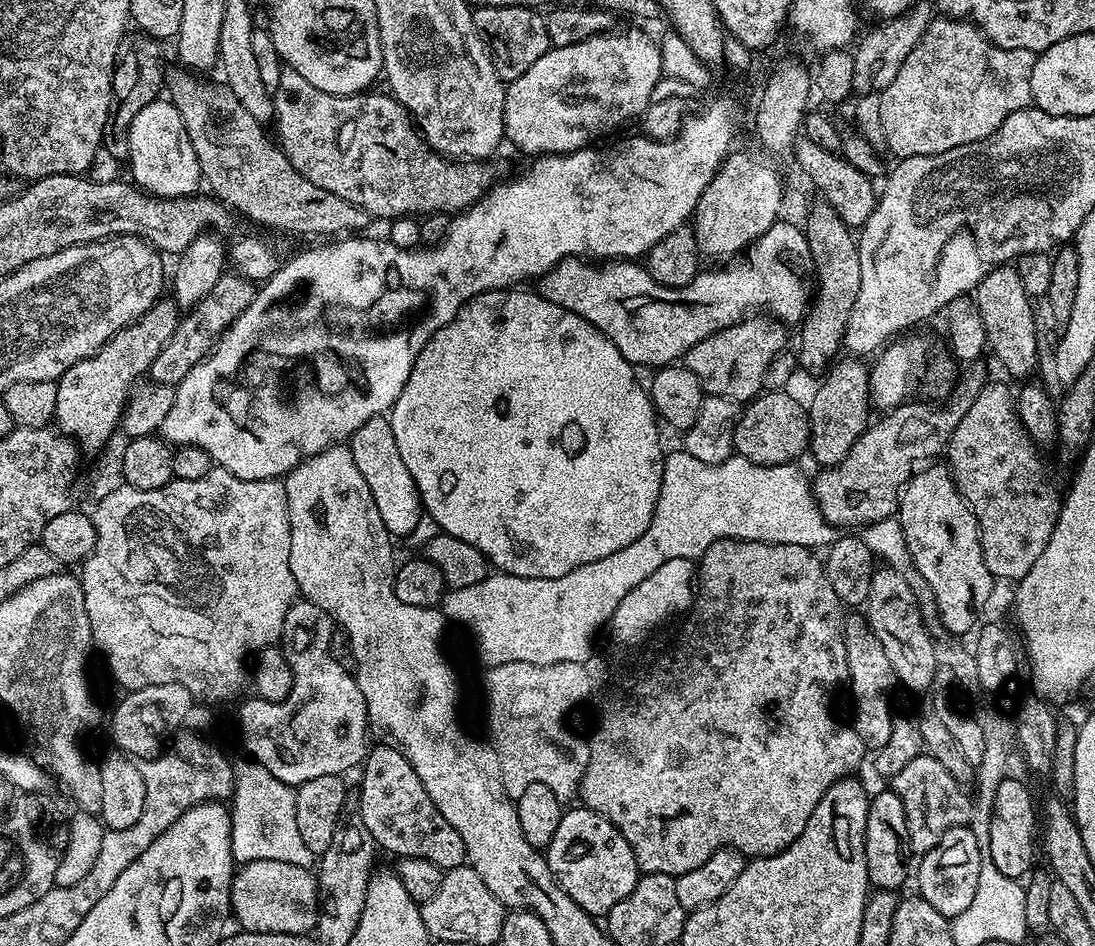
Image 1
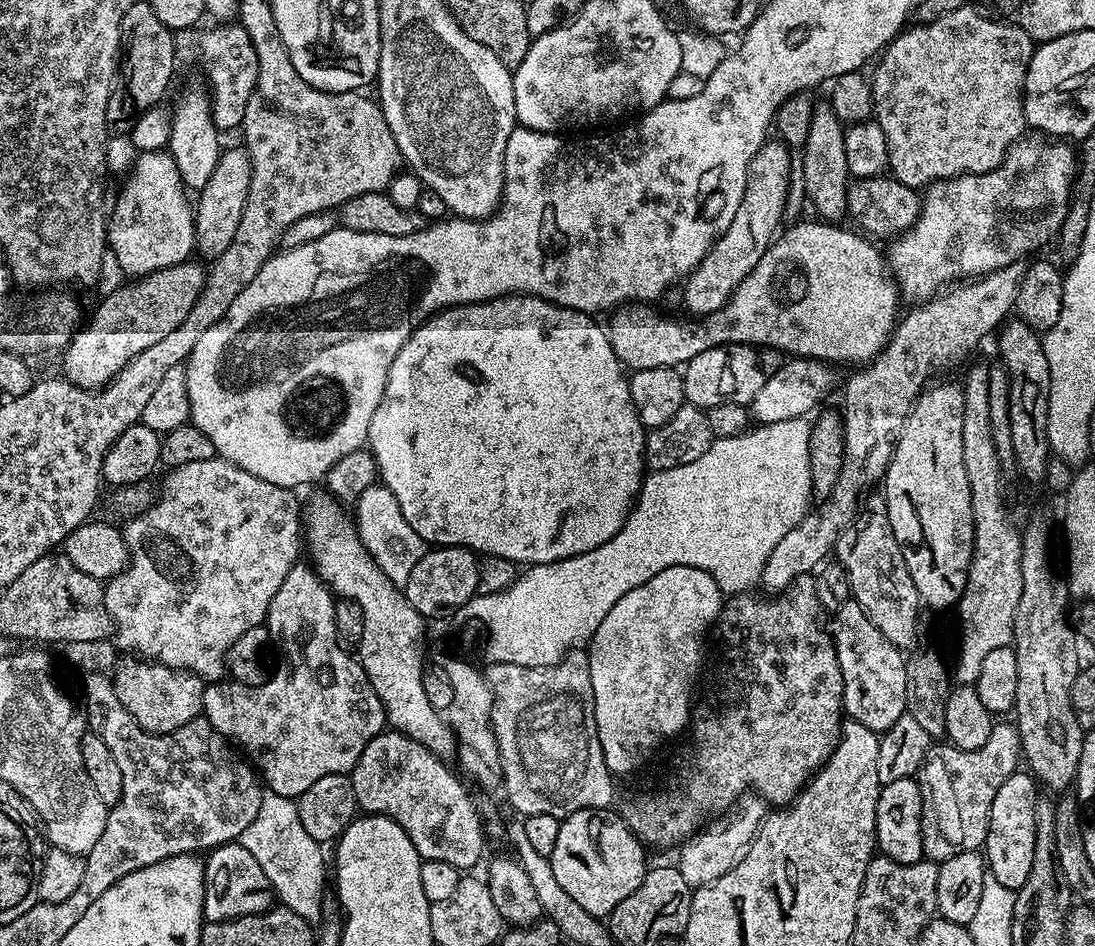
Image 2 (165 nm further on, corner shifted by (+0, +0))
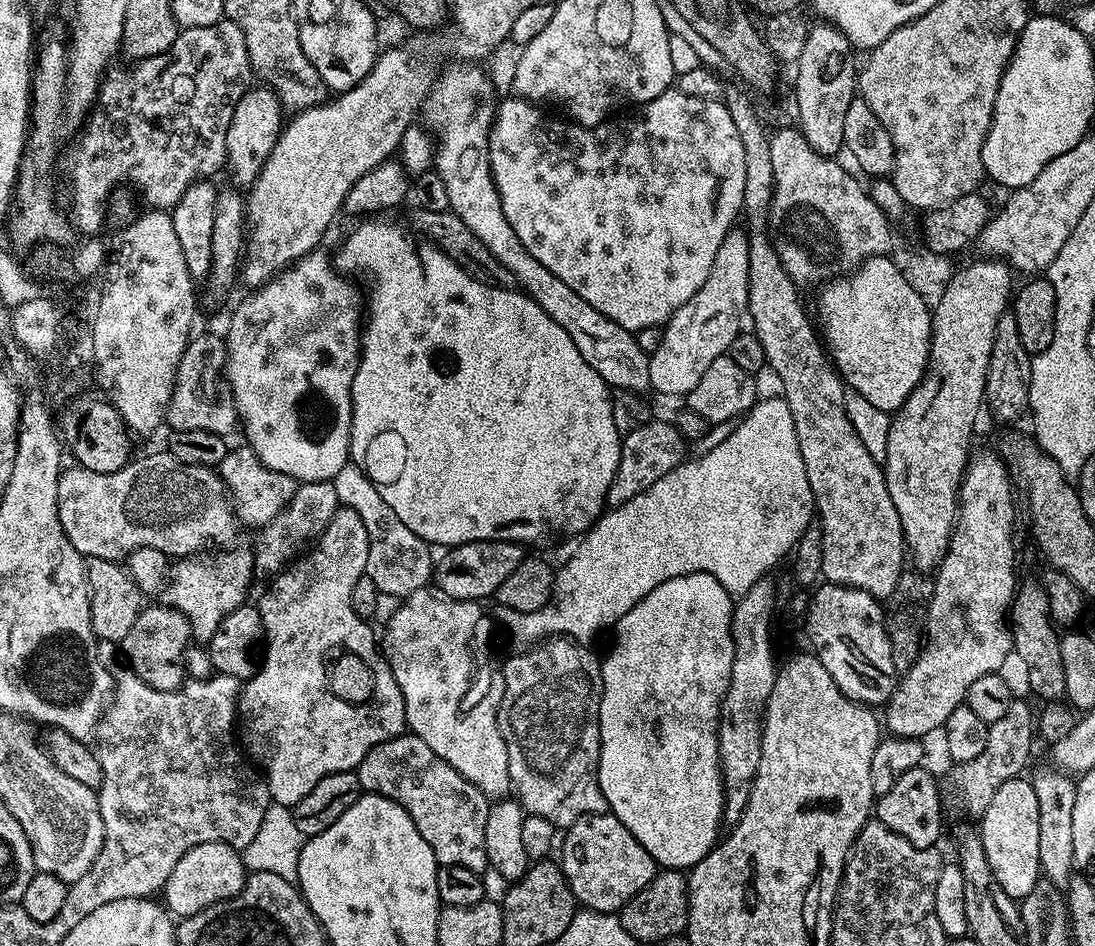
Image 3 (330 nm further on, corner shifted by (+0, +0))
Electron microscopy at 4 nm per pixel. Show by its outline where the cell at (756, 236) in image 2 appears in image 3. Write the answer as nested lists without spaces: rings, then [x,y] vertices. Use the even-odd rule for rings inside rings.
[[[733,230],[722,238],[722,246],[718,246],[718,254],[714,254],[714,266],[710,266],[710,274],[706,274],[706,282],[702,282],[698,294],[694,294],[694,298],[683,304],[663,325],[662,342],[658,342],[658,350],[648,357],[653,393],[687,397],[688,392],[698,386],[702,374],[706,374],[710,362],[725,355],[735,336],[742,331],[743,324],[740,323],[743,320],[745,323],[748,311],[750,254],[748,237],[740,232]]]

